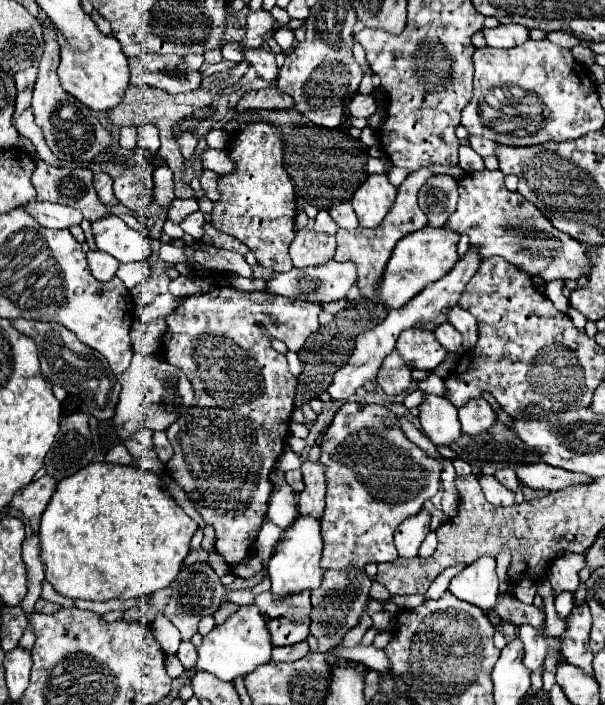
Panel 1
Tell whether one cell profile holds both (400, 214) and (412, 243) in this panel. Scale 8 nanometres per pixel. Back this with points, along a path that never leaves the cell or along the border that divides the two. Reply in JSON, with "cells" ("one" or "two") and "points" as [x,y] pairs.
{"cells":"two","points":[[380,303],[377,292],[395,246],[407,234],[417,232],[417,230],[421,230],[421,228],[428,225]]}

